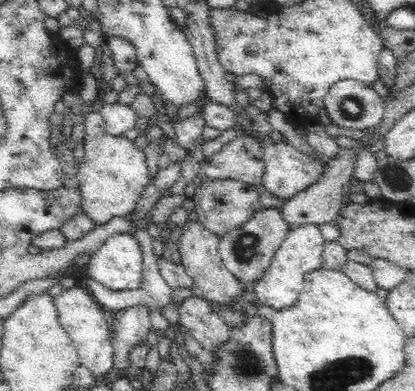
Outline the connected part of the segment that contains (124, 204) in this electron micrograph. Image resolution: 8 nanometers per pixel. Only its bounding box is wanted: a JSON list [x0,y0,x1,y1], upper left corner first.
[76,108,150,225]

